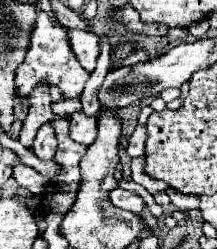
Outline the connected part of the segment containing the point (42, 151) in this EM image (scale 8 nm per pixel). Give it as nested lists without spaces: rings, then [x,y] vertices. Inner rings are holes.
[[[45,122],[37,130],[37,136],[35,136],[35,142],[33,142],[33,152],[41,160],[53,160],[55,148],[57,148],[57,138],[53,138],[53,126],[49,122]]]

